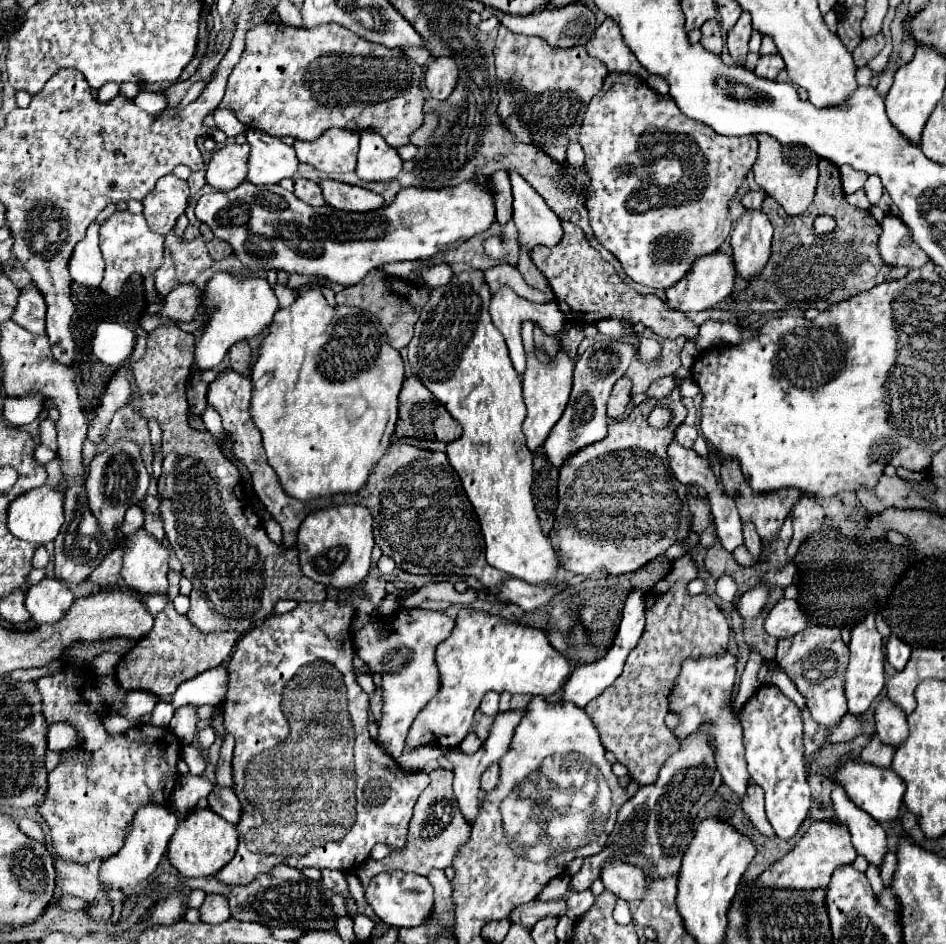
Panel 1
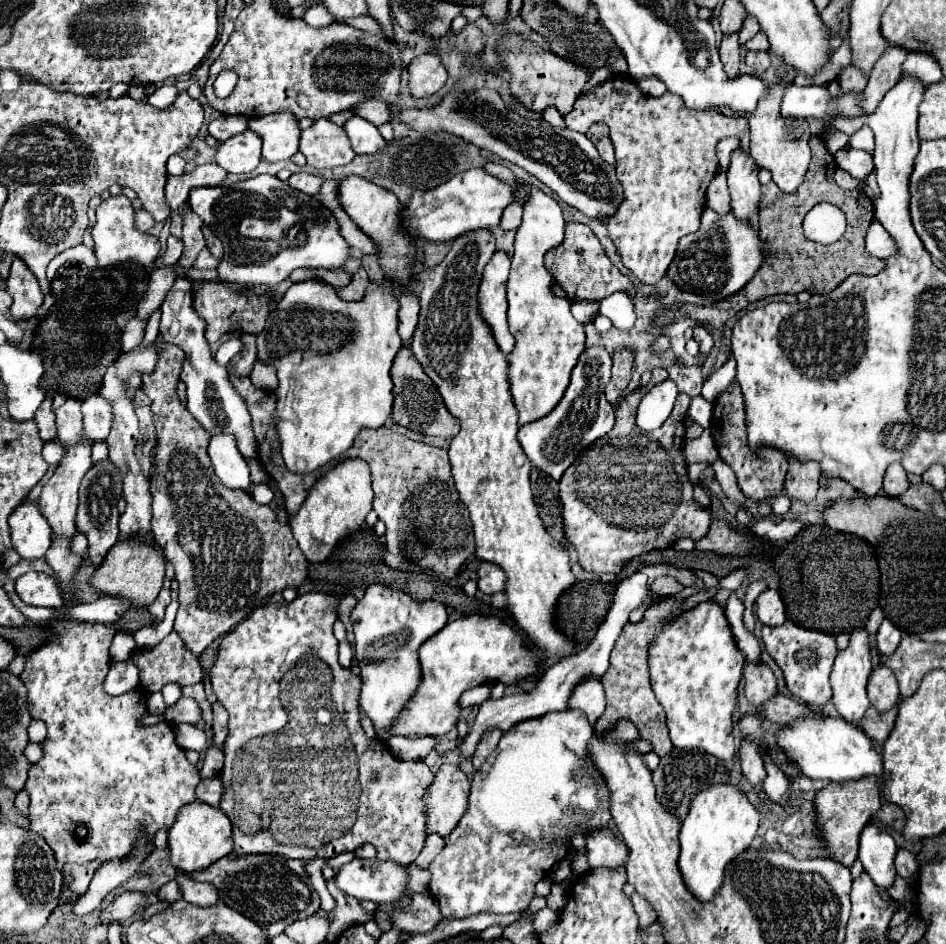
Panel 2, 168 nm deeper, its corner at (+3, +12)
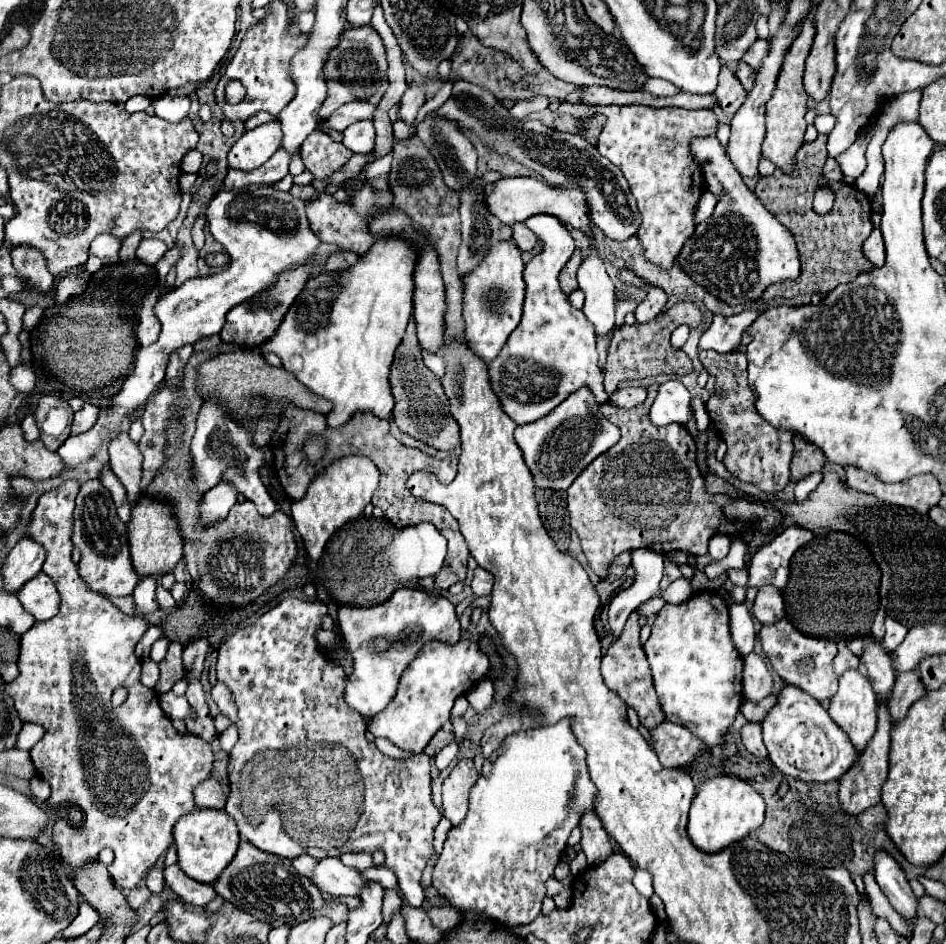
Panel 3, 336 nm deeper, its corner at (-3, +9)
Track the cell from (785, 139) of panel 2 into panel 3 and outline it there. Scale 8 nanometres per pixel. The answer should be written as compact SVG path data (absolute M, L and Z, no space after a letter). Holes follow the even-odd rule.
M809 14L803 30L799 34L799 38L793 42L791 52L787 52L785 56L785 64L783 64L783 72L779 74L777 80L777 88L771 96L771 100L767 102L767 134L763 140L763 154L777 166L783 168L785 172L789 172L795 166L795 152L801 148L803 144L803 134L807 128L807 94L803 88L803 70L805 70L805 60L809 56L809 50L813 46L813 38L815 38L815 16Z

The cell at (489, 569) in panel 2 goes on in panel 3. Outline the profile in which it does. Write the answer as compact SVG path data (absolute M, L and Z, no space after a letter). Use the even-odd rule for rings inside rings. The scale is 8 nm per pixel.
M475 568L473 580L471 580L471 590L475 596L489 596L493 588L493 576L487 574L483 568Z

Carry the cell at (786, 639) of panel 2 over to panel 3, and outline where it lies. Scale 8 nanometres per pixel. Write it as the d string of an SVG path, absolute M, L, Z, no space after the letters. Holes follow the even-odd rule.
M785 618L775 622L775 624L761 626L759 640L761 640L763 652L767 654L773 670L787 684L793 684L793 686L809 692L817 700L829 700L835 694L837 676L833 674L833 666L831 664L833 664L833 658L837 654L837 646L833 642L829 642L829 640L815 640L811 636L803 636Z

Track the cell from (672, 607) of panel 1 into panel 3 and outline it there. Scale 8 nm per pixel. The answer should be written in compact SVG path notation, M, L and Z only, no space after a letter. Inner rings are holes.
M643 605L629 616L627 624L623 628L623 634L609 646L609 650L603 658L603 664L601 664L601 672L603 672L605 684L611 690L615 690L629 708L635 708L639 722L645 728L655 728L655 724L661 724L665 720L665 716L663 716L663 712L659 712L659 702L657 702L657 696L655 696L653 680L651 680L651 668L649 668L645 652L641 648L641 629L639 629L638 624L639 617L643 615L639 614L641 608L643 608Z

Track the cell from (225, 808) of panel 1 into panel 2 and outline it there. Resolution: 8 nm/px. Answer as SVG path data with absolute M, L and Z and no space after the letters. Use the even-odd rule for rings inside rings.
M213 777L209 781L201 781L197 785L197 799L203 803L209 803L213 807L219 807L223 795L223 783L219 777Z

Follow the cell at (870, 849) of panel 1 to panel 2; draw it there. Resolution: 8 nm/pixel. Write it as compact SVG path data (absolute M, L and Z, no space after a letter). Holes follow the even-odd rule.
M867 823L859 837L859 861L869 877L879 887L889 887L895 877L895 841L889 833L879 829L875 823Z

